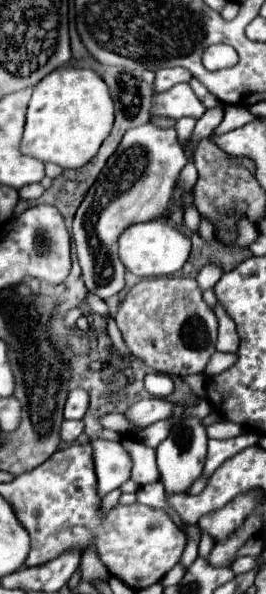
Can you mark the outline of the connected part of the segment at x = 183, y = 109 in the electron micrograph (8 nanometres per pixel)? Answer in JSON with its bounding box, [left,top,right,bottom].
[152,83,204,119]

